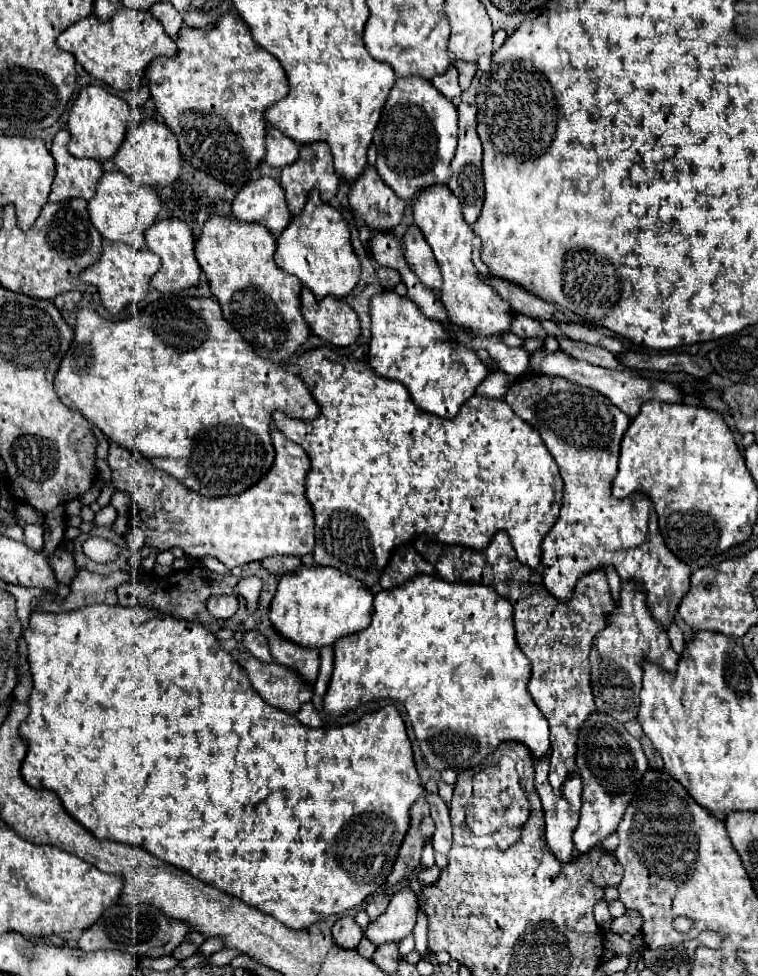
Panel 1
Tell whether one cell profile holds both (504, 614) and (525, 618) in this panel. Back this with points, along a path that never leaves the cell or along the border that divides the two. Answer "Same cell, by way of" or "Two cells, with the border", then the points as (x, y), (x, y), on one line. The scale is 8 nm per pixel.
Two cells, with the border (470, 583), (491, 586), (498, 594), (506, 597), (506, 600), (514, 607), (515, 639), (532, 667), (531, 678), (527, 687), (530, 696), (533, 698)

